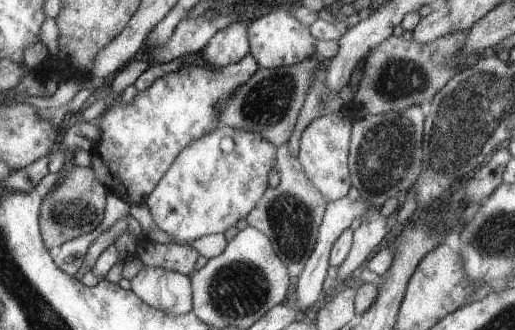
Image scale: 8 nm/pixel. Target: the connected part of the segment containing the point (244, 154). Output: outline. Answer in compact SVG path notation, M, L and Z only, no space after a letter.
M222 125L215 132L192 141L144 202L148 205L156 227L170 235L174 244L196 241L210 234L223 234L228 227L250 216L263 199L264 192L269 188L268 173L277 161L278 147L263 137L262 133Z

